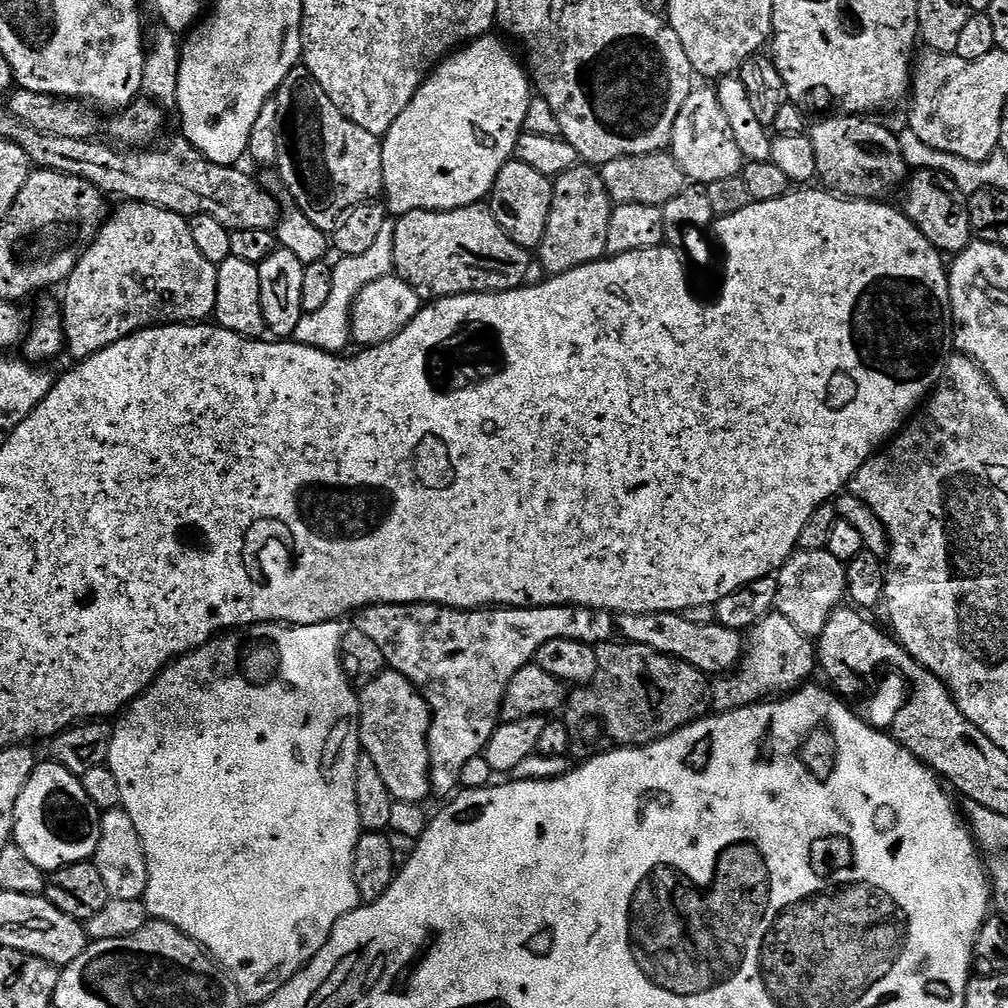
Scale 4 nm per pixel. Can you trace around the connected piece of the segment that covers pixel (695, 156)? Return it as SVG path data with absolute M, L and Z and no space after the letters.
M693 87L686 102L682 102L682 110L678 110L678 118L674 118L670 145L670 154L678 162L685 177L700 186L739 176L746 163L742 150L738 150L734 130L730 130L730 122L722 110L722 102L718 102L715 87L708 87Z

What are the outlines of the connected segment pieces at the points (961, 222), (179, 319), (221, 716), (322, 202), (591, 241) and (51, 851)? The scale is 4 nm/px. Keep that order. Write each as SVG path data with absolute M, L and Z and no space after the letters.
M916 170L907 177L904 190L904 204L902 203L904 215L933 244L937 252L955 254L973 243L968 205L948 177L940 175L938 172Z
M124 202L119 206L121 208L117 212L115 209L105 220L104 225L100 227L100 232L94 238L94 242L84 249L78 266L74 266L74 270L69 274L62 288L64 291L64 308L62 307L64 343L67 355L72 355L71 359L76 362L106 350L106 346L110 346L127 336L133 336L134 333L141 332L143 328L155 328L162 324L198 324L207 321L216 311L216 299L218 298L217 265L206 262L206 258L202 258L202 253L199 252L193 236L190 235L188 220L170 210L162 210L158 206L150 206L149 204Z
M335 620L325 624L315 624L314 626L253 624L250 628L232 630L227 634L217 635L200 648L196 648L192 652L187 652L185 656L173 660L148 690L137 696L124 709L122 715L115 721L117 724L114 724L112 728L110 754L108 755L106 766L114 774L114 778L118 782L120 803L123 810L126 814L130 814L130 822L134 822L134 827L138 830L138 838L142 838L142 846L144 847L146 862L148 863L148 885L144 891L143 902L148 907L149 917L162 922L170 922L170 926L182 930L182 934L186 934L195 944L200 945L220 965L221 969L231 976L237 990L240 991L241 997L247 1003L249 1000L252 1006L258 1006L264 1000L269 1000L278 989L286 986L286 982L290 982L290 978L294 978L294 974L301 972L314 958L314 954L318 954L318 950L322 950L322 946L326 942L326 938L330 938L338 918L350 914L354 909L359 908L362 903L358 894L358 886L354 882L354 874L352 873L354 850L358 846L362 835L360 819L358 818L358 802L354 798L354 770L356 769L358 758L362 755L360 747L360 701L357 689L355 687L352 689L348 685L350 683L349 677L344 671L344 665L340 663L340 637L342 635L340 626Z
M303 66L286 74L274 99L278 106L278 158L274 168L280 174L283 191L292 195L291 203L314 226L330 234L350 209L381 199L381 137L350 122Z
M577 166L555 177L552 213L538 249L538 262L548 276L566 274L578 266L605 259L608 250L606 234L610 230L613 207L612 199L608 197L606 186L595 167Z
M55 762L37 763L36 768L30 774L30 782L18 794L18 806L14 810L14 843L45 872L51 874L71 864L82 864L91 861L98 850L98 838L100 837L99 808L86 798L86 790L80 784L80 777L70 774L61 764Z

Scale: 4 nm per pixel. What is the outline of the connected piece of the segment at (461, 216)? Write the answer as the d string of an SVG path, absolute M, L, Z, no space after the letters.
M484 202L462 206L449 212L414 210L399 217L395 221L395 226L392 263L395 275L410 285L424 302L471 292L509 292L510 289L523 285L526 270L534 262L533 257L528 257L531 256L529 249L518 246L518 242L514 242L510 234L502 230L502 226L494 218L491 207Z

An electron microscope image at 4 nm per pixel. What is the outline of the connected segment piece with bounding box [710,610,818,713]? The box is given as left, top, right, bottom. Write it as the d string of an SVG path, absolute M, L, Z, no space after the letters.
M773 610L766 618L762 618L747 633L746 651L738 667L727 673L720 674L710 684L710 708L713 713L729 712L730 710L742 710L751 704L767 702L773 698L783 698L798 688L805 687L812 675L817 675L818 661L816 658L816 646L813 637L802 634L790 618L786 618L781 612Z

